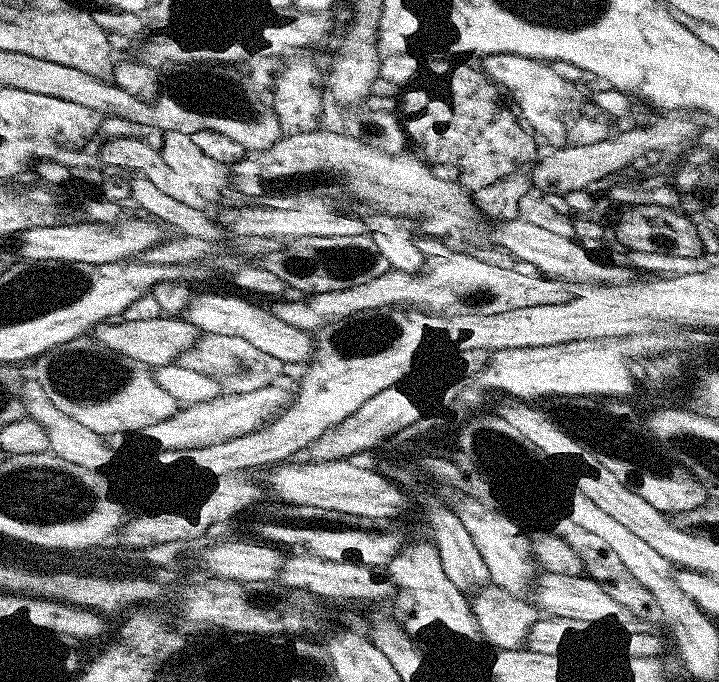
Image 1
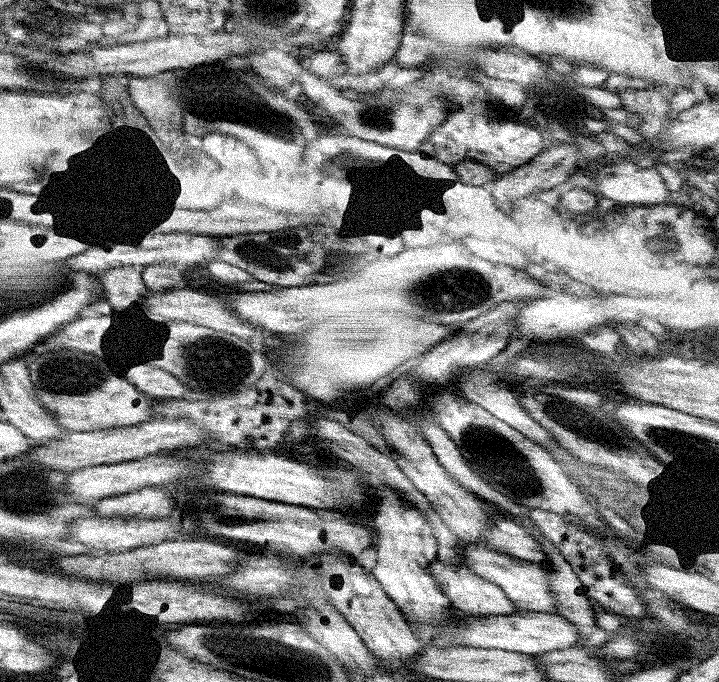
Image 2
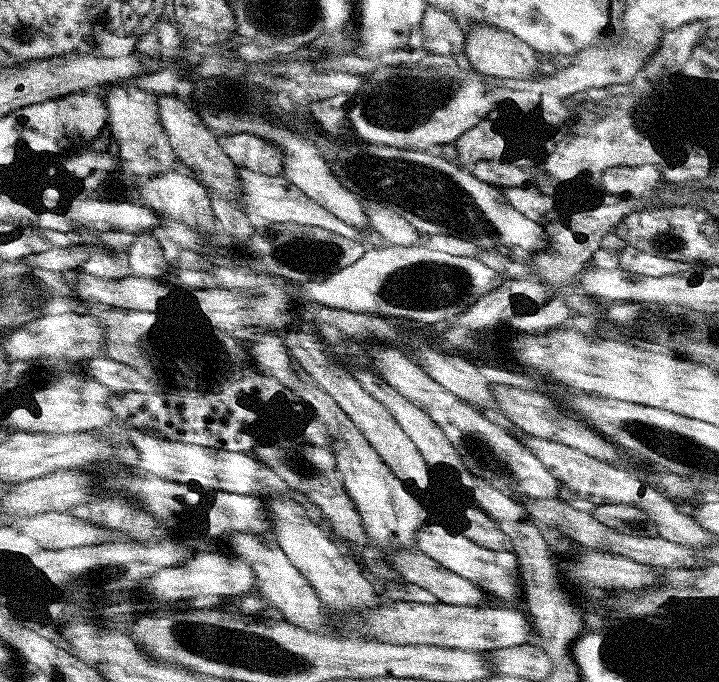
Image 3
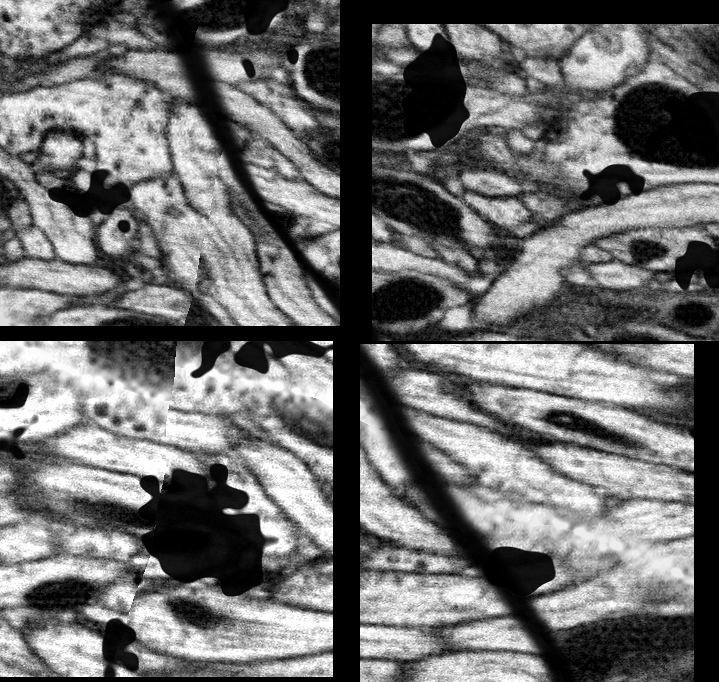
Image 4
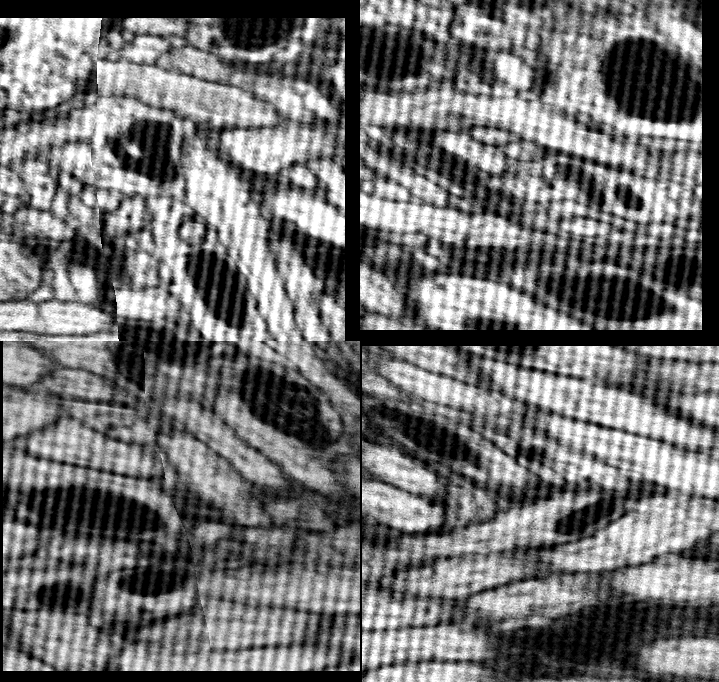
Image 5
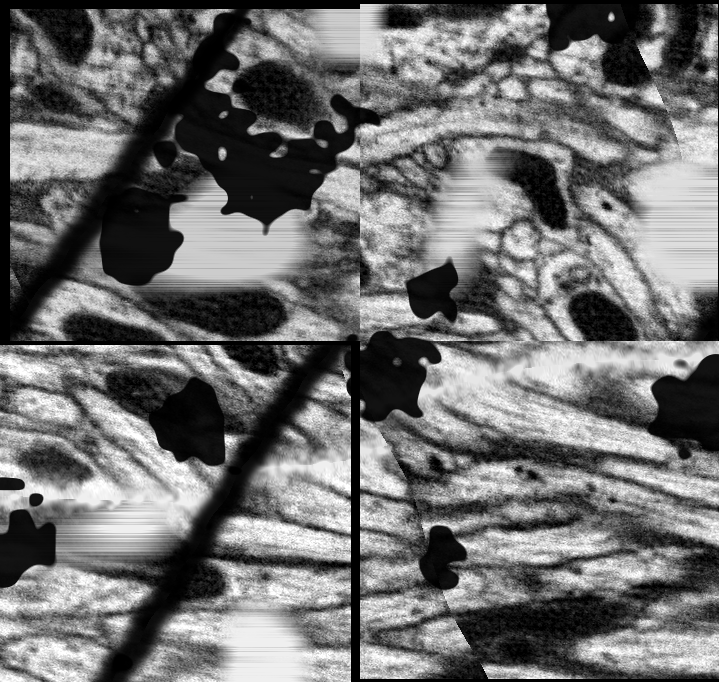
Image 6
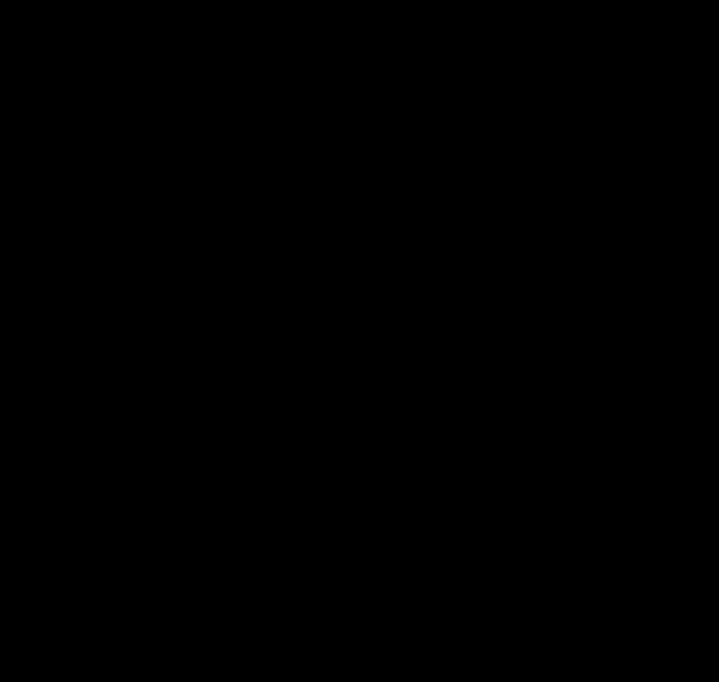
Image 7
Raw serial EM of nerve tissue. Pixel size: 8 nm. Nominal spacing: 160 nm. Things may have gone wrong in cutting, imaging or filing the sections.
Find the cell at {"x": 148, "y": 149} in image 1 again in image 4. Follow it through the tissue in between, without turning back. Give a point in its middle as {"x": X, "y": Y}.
{"x": 192, "y": 248}

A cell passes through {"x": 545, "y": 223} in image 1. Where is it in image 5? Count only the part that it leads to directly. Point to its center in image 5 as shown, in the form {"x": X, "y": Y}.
{"x": 463, "y": 146}

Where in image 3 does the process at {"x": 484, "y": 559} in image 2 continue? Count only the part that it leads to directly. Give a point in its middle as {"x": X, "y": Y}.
{"x": 452, "y": 550}

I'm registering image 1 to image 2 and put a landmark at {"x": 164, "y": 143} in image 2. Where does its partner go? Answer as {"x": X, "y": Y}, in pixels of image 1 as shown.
{"x": 157, "y": 138}

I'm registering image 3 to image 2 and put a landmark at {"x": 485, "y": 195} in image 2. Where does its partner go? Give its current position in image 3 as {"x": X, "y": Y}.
{"x": 498, "y": 196}

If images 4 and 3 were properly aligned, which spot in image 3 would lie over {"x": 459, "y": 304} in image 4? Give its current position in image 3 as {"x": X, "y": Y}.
{"x": 478, "y": 289}

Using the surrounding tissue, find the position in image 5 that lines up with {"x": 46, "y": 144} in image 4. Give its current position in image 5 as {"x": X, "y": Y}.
{"x": 57, "y": 192}

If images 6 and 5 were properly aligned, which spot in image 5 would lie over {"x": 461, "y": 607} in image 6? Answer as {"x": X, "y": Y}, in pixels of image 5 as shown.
{"x": 473, "y": 626}

